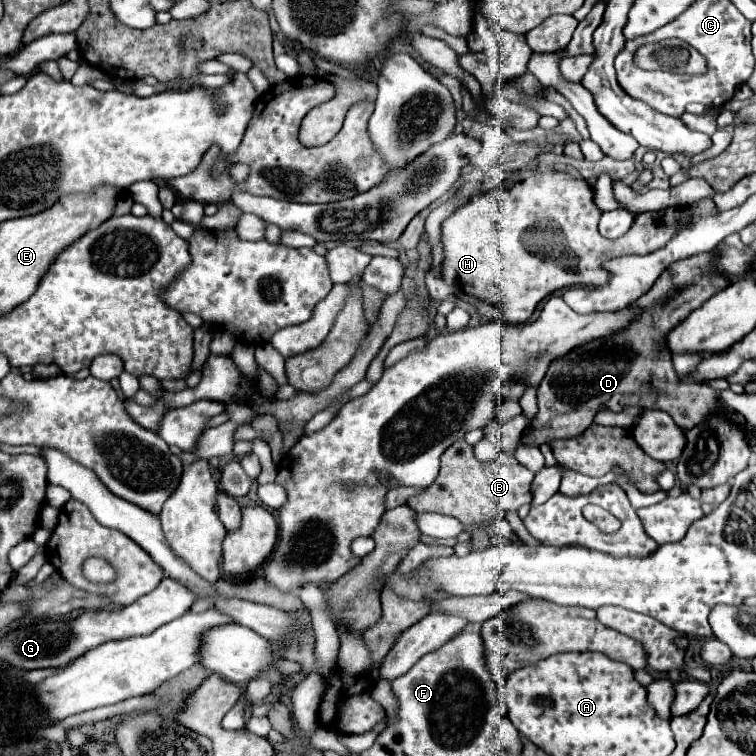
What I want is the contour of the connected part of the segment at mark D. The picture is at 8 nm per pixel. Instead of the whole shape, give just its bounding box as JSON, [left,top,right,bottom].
[530,251,726,445]

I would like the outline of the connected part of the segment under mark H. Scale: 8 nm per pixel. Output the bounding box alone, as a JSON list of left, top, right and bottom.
[442,173,718,325]

